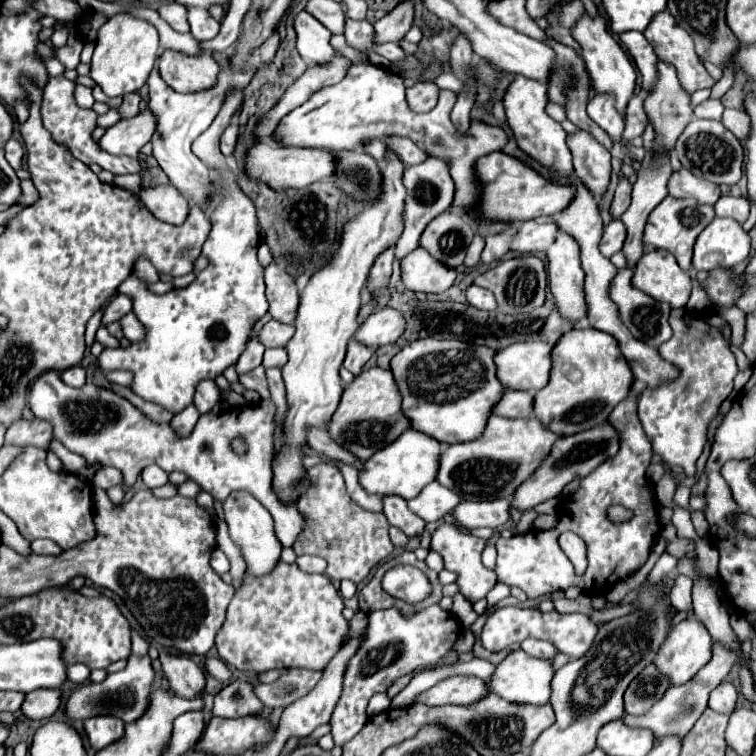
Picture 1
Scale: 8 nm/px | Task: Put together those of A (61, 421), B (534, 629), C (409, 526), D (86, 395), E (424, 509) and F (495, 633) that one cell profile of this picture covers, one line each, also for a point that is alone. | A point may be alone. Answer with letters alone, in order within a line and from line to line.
A D
B F
C
E

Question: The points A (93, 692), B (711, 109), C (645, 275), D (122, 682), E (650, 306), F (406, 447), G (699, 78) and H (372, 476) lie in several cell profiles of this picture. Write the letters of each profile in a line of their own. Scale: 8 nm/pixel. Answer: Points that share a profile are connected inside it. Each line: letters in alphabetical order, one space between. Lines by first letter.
A D
B
C
E
F H
G

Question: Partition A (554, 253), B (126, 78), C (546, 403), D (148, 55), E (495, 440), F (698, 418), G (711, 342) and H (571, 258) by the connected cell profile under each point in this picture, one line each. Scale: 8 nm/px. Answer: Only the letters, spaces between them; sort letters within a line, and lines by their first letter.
A H
B D
C
E
F G

